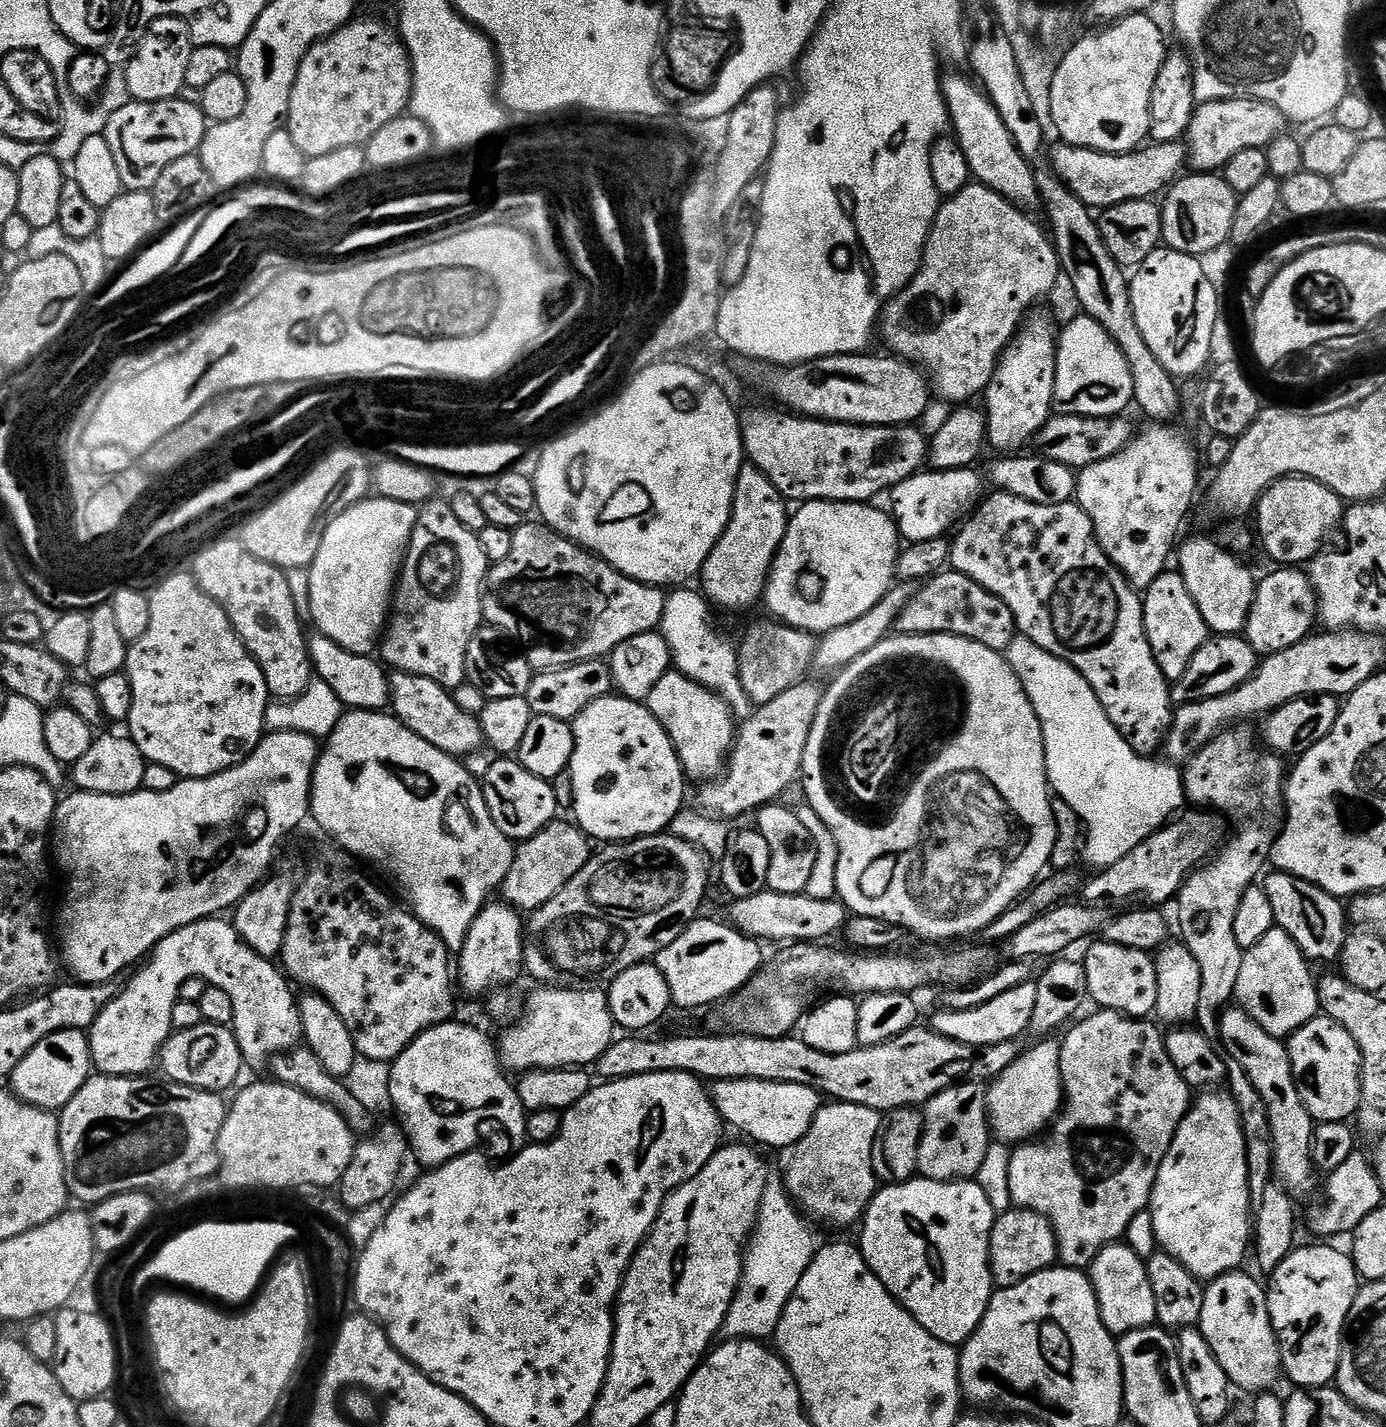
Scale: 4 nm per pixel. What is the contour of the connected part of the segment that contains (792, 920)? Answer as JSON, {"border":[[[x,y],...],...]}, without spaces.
{"border":[[[765,890],[748,899],[735,900],[730,906],[728,918],[732,926],[761,942],[820,942],[834,933],[837,935],[848,921],[847,907],[841,901],[812,899],[804,893],[784,895]]]}

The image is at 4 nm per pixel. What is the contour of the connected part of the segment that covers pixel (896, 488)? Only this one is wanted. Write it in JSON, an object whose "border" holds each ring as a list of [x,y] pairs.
{"border":[[[972,468],[944,472],[924,470],[893,485],[890,512],[901,537],[909,543],[916,543],[947,535],[946,532],[979,501],[980,478],[975,472]]]}

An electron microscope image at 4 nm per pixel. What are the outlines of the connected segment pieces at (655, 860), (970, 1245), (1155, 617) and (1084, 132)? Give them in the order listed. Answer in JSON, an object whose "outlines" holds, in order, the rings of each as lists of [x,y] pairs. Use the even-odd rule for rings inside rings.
{"outlines":[[[[661,834],[658,836],[641,836],[639,840],[629,840],[627,842],[612,842],[600,853],[589,855],[586,866],[550,898],[535,912],[531,913],[526,920],[526,931],[524,934],[524,966],[527,975],[532,975],[534,979],[540,980],[541,985],[551,986],[554,988],[591,988],[593,986],[607,986],[613,980],[618,978],[627,968],[633,968],[636,964],[642,964],[651,961],[660,953],[663,948],[670,946],[674,938],[678,938],[688,929],[689,924],[701,915],[700,907],[704,904],[704,895],[708,892],[708,864],[709,857],[705,856],[700,849],[695,848],[692,844],[682,842],[682,838],[671,834]]],[[[917,1178],[914,1180],[892,1182],[889,1183],[889,1188],[881,1187],[879,1191],[877,1191],[876,1195],[872,1197],[871,1202],[868,1204],[868,1211],[865,1212],[862,1217],[864,1229],[860,1232],[858,1247],[860,1253],[864,1255],[865,1262],[870,1266],[872,1273],[884,1283],[889,1294],[891,1294],[925,1330],[930,1334],[934,1334],[934,1338],[938,1338],[942,1342],[953,1346],[962,1346],[970,1338],[970,1334],[974,1334],[974,1330],[978,1330],[978,1322],[982,1322],[982,1314],[986,1314],[986,1306],[990,1302],[994,1291],[992,1271],[990,1270],[990,1234],[992,1233],[992,1227],[994,1226],[998,1214],[994,1210],[994,1206],[990,1206],[990,1198],[986,1198],[986,1190],[982,1190],[982,1186],[978,1186],[975,1179],[924,1179],[925,1178]]],[[[1166,570],[1158,577],[1142,596],[1144,602],[1144,629],[1150,642],[1150,650],[1154,654],[1154,662],[1158,662],[1158,670],[1169,682],[1174,682],[1186,674],[1186,666],[1198,654],[1198,650],[1210,639],[1210,633],[1202,614],[1198,614],[1198,606],[1194,606],[1194,598],[1190,598],[1190,590],[1186,590],[1186,582],[1179,571]]],[[[1133,14],[1125,16],[1123,20],[1117,20],[1105,32],[1096,32],[1093,36],[1084,36],[1068,53],[1059,57],[1057,72],[1054,74],[1053,86],[1050,89],[1051,113],[1061,141],[1066,144],[1073,144],[1079,148],[1089,148],[1095,152],[1134,152],[1149,139],[1150,130],[1150,94],[1154,90],[1154,82],[1158,78],[1158,70],[1162,66],[1166,55],[1164,48],[1164,36],[1160,28],[1151,20],[1148,14]]]]}

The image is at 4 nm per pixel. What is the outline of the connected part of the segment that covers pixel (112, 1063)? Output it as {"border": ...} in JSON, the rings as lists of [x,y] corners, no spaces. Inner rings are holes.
{"border":[[[224,918],[199,920],[174,930],[174,934],[157,942],[147,959],[128,978],[128,985],[125,988],[123,985],[117,991],[116,997],[102,1009],[87,1033],[88,1045],[92,1051],[92,1067],[97,1073],[144,1078],[151,1073],[148,1071],[152,1067],[157,1067],[160,1051],[173,1033],[174,1006],[179,1000],[179,988],[187,979],[202,979],[209,987],[220,989],[228,995],[234,1013],[230,1026],[239,1050],[249,1065],[267,1065],[279,1052],[288,1052],[301,1043],[303,1026],[300,1006],[297,994],[292,993],[293,985],[289,977],[269,957],[253,951],[238,934],[235,923],[228,921],[227,924]]]}

